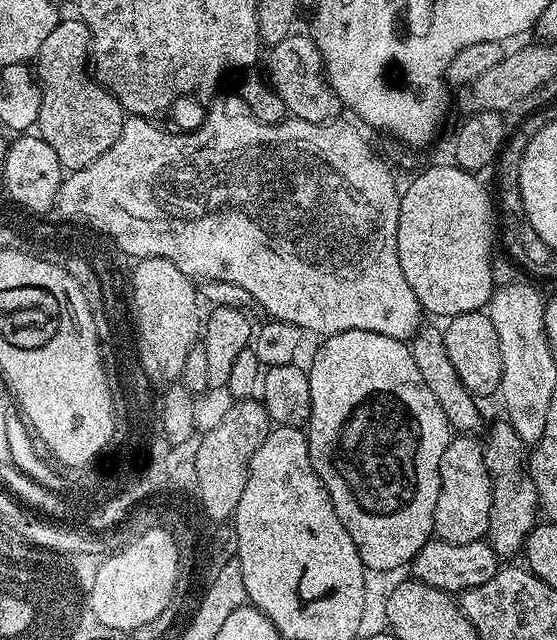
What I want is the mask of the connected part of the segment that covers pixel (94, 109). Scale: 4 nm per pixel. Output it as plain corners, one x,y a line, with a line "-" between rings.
64,17
54,29
50,29
50,37
42,41
42,49
38,49
34,60
34,74
40,85
40,112
36,122
38,135
46,141
46,145
50,145
50,149
54,149
54,153
58,153
60,165
68,173
81,171
98,161
98,157
102,157
102,153
106,153
106,149
118,141
118,133
122,133
126,118
126,112
119,101
90,74
91,41
88,26
79,17

